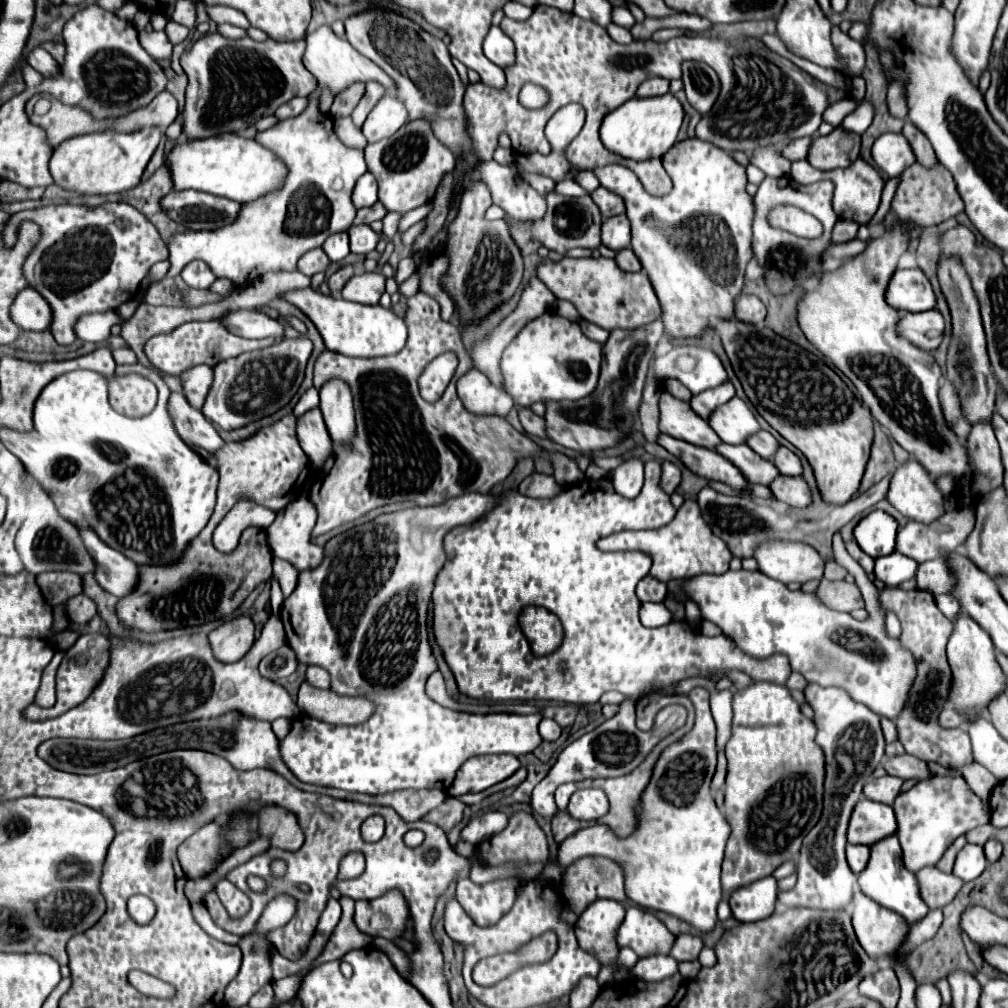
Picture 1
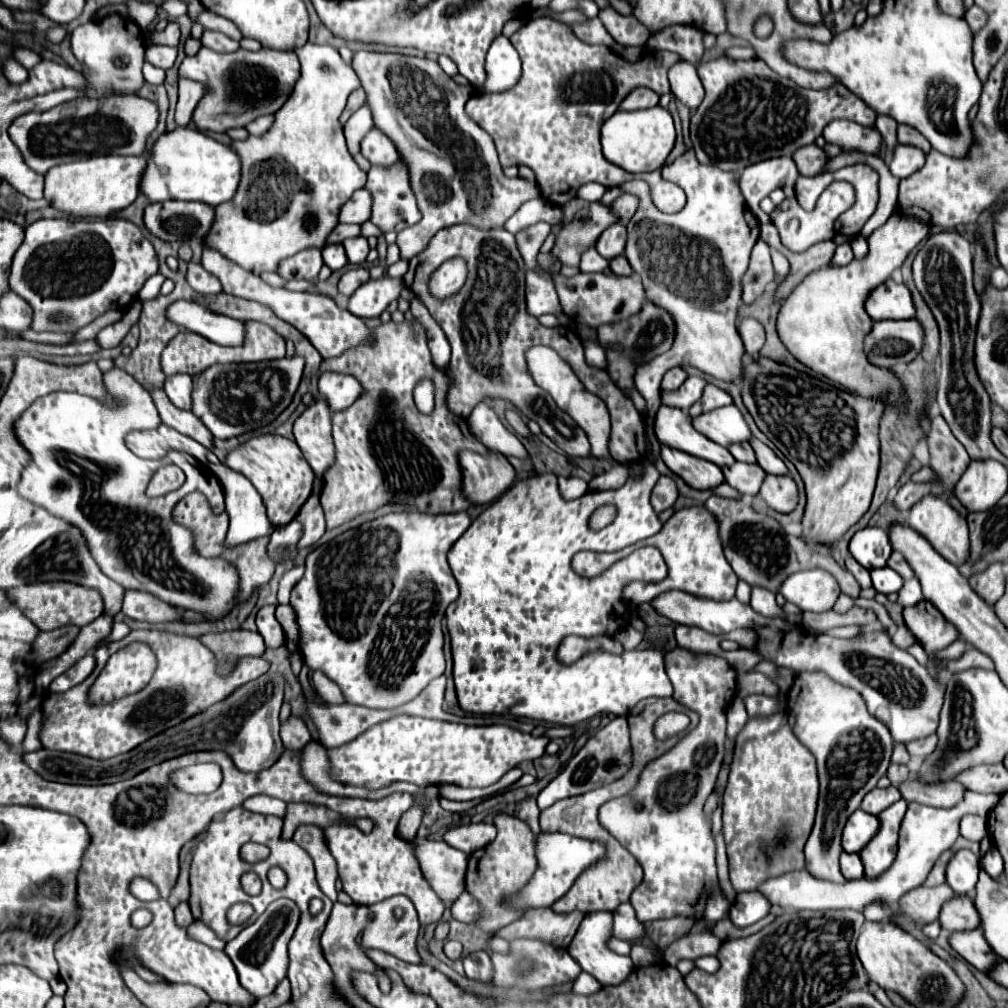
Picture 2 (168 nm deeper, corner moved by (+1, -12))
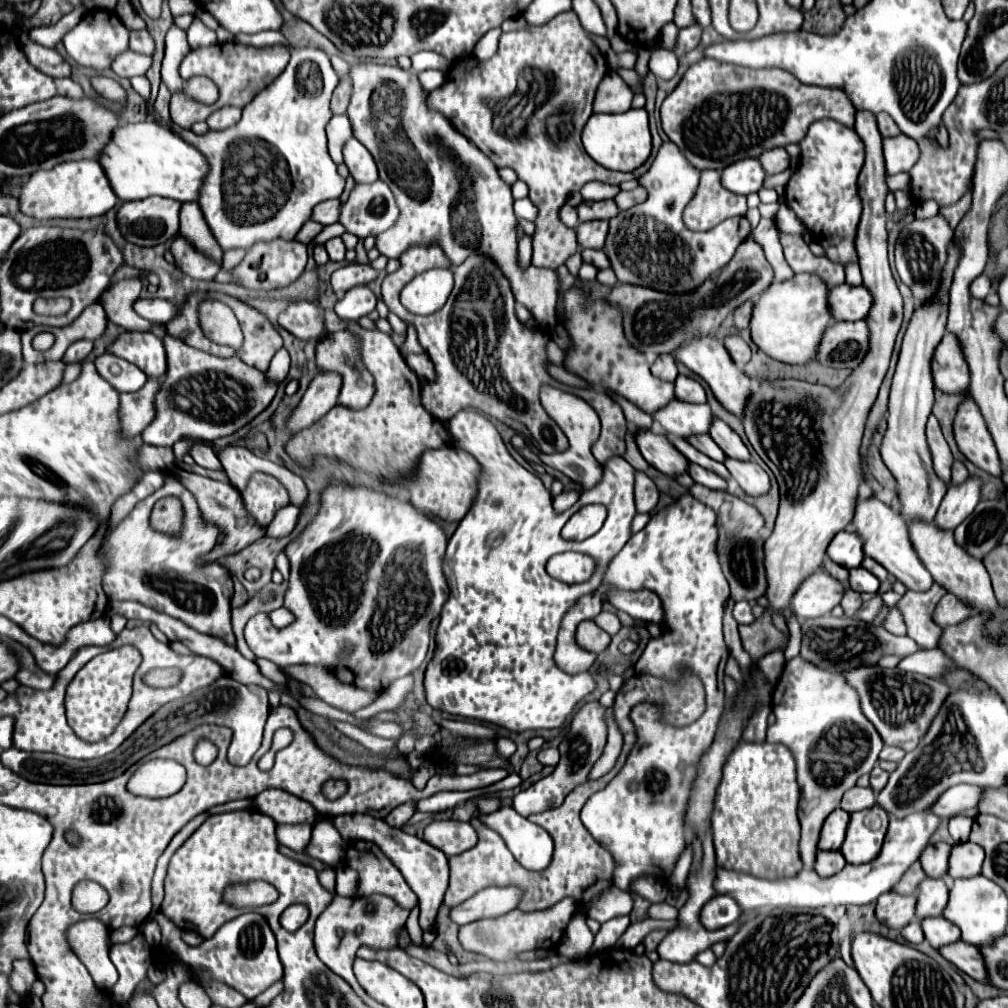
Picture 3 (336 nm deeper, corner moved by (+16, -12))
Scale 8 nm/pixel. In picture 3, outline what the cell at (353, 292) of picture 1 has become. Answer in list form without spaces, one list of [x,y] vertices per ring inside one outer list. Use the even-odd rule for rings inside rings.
[[[368,286],[350,288],[334,306],[336,314],[342,320],[350,320],[350,322],[360,320],[362,316],[370,314],[374,308],[376,308],[376,296]]]

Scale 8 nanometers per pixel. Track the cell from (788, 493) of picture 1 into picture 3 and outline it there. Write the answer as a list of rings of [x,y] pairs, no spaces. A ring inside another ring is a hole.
[[[728,458],[724,464],[728,466],[732,478],[740,484],[740,488],[748,496],[764,496],[764,494],[768,494],[770,478],[756,462],[740,462],[740,460]]]

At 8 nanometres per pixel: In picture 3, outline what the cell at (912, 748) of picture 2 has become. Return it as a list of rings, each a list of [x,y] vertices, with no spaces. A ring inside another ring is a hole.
[[[884,746],[882,752],[880,752],[880,760],[894,760],[894,762],[900,762],[904,758],[904,750],[902,748],[896,748],[896,746]]]

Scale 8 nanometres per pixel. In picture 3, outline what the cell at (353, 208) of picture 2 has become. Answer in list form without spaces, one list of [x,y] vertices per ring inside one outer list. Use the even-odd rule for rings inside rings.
[[[338,198],[334,200],[326,200],[326,202],[320,202],[314,210],[312,210],[312,220],[328,226],[328,224],[336,224],[340,222],[340,208],[342,208],[342,202]]]

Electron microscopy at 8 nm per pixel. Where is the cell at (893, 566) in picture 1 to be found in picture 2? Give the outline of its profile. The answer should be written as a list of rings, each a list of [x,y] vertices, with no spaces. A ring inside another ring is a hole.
[[[891,568],[871,570],[871,580],[873,580],[873,588],[881,594],[899,592],[901,586],[903,586],[903,578],[897,572],[893,572]]]

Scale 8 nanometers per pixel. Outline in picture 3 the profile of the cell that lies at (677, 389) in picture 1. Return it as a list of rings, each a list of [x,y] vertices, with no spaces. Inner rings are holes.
[[[662,354],[656,358],[656,362],[652,364],[652,374],[664,382],[674,382],[676,376],[678,376],[678,370],[676,370],[676,362],[670,354]]]

